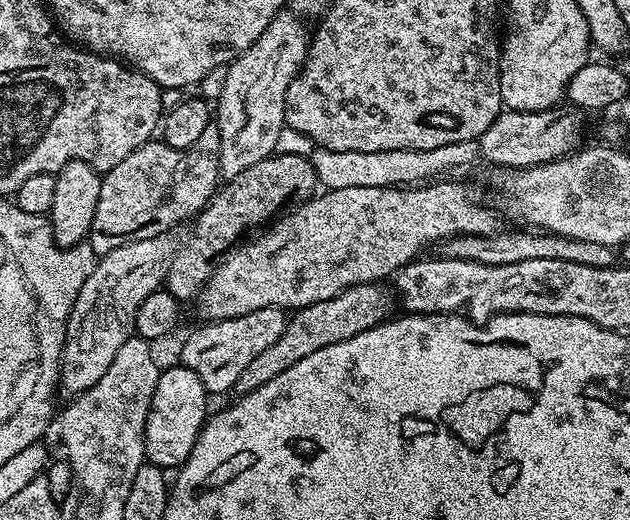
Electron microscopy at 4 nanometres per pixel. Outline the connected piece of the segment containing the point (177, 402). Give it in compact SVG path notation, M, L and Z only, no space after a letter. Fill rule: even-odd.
M174 363L170 369L162 368L145 420L146 462L166 471L176 470L183 464L191 455L191 447L195 447L201 428L205 426L207 414L210 412L209 401L210 394L206 393L195 371L180 363Z

